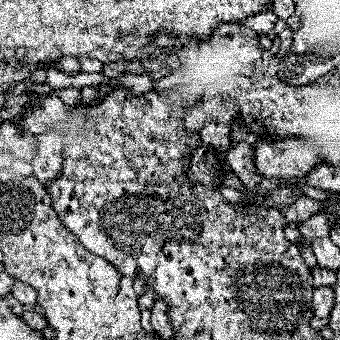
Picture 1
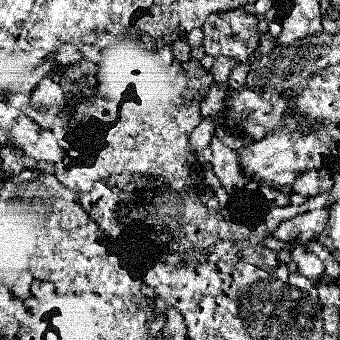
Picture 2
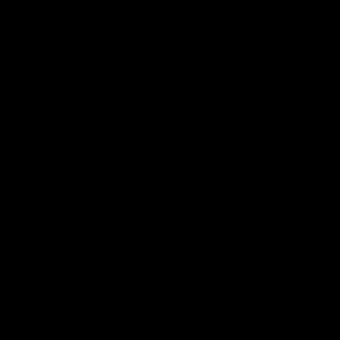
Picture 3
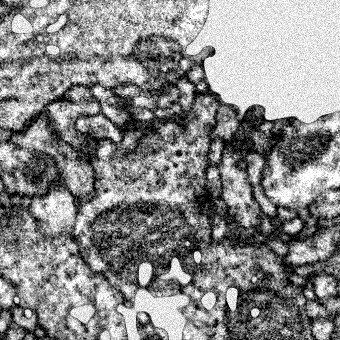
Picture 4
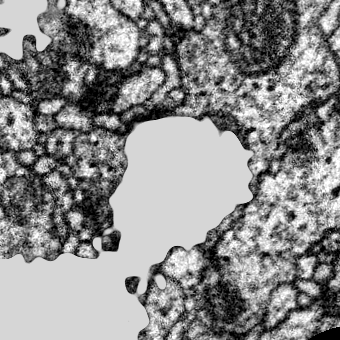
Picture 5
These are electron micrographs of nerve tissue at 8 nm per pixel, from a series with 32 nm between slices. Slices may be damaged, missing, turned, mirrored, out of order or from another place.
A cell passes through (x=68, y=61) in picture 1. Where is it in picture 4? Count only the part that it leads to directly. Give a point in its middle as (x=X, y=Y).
(x=79, y=95)

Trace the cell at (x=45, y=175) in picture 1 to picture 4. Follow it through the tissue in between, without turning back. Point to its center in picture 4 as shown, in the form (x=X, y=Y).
(x=56, y=214)

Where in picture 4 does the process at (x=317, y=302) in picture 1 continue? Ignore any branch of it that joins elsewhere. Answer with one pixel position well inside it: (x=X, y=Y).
(x=323, y=329)

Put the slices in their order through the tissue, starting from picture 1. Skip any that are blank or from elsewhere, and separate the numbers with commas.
1, 2, 5, 4

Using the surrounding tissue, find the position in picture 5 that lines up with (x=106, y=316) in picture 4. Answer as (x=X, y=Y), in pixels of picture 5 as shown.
(x=287, y=188)

